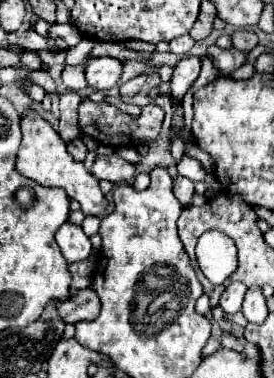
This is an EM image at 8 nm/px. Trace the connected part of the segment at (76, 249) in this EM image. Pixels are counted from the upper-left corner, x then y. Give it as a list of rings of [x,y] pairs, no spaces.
[[[66,221],[58,231],[56,231],[56,243],[62,249],[62,255],[68,263],[76,263],[76,261],[84,261],[90,257],[92,251],[92,243],[86,237],[86,233],[82,231],[82,227]]]

